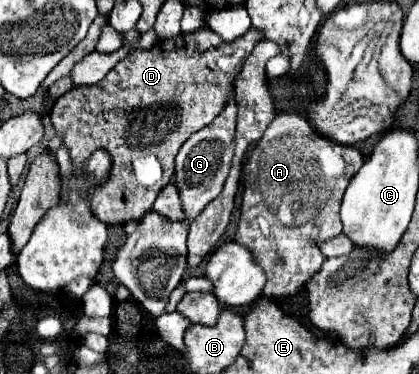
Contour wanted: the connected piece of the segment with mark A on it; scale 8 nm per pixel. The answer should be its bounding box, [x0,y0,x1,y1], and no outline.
[234,112,364,298]

